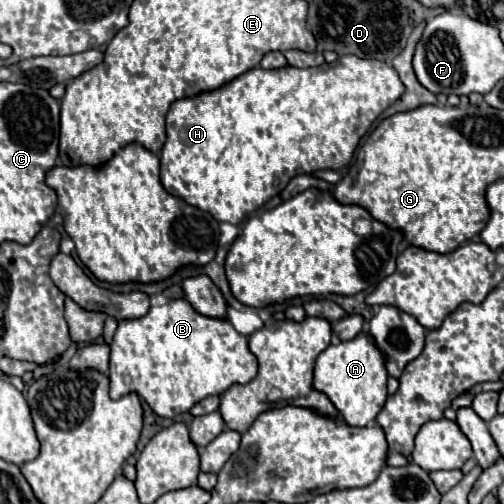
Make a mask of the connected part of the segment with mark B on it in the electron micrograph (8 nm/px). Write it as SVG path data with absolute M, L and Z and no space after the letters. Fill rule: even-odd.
M185 299L169 301L161 307L151 307L147 315L139 319L119 321L117 333L111 343L109 357L109 395L119 399L127 393L137 393L159 417L173 419L179 413L189 411L201 399L225 393L235 383L249 383L257 375L257 359L247 347L247 337L239 335L229 321L211 319L199 315Z

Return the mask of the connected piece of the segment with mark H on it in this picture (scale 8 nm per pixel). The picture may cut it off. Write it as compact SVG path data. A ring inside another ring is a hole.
M343 55L335 63L309 69L285 67L267 71L255 67L211 93L171 105L167 113L167 141L161 149L161 183L171 195L205 209L217 221L237 225L273 197L273 179L279 179L279 187L285 187L295 173L345 169L371 123L403 91L405 85L393 67L353 55Z

